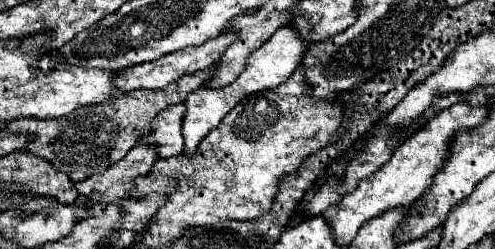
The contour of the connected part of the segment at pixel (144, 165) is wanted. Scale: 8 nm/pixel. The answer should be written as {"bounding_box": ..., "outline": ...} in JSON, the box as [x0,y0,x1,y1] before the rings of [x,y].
{"bounding_box":[76,146,156,206],"outline":[[[134,146],[120,162],[112,164],[104,174],[82,180],[76,184],[76,188],[82,196],[100,192],[100,204],[106,206],[114,200],[126,198],[128,190],[132,190],[134,180],[146,174],[156,160],[156,150],[152,150],[152,146]]]}

